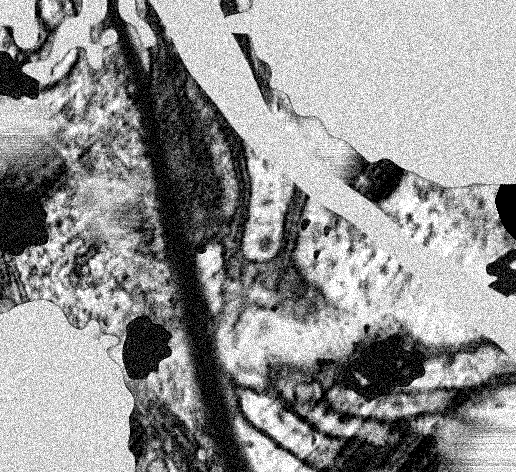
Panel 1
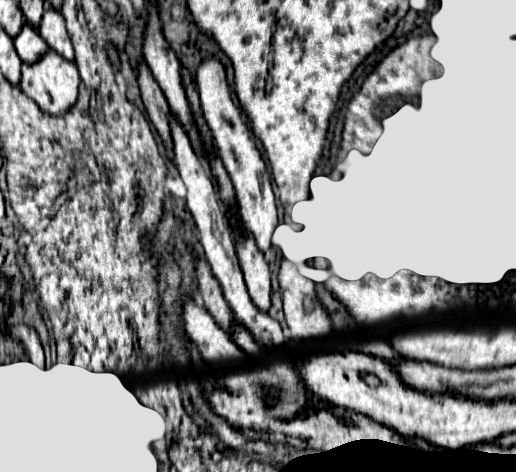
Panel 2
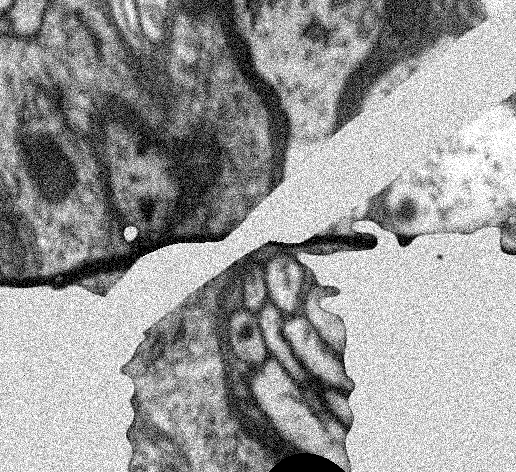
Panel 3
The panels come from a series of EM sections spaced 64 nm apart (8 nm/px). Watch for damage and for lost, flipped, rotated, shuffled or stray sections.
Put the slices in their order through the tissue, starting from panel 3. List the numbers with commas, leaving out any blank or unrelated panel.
3, 1, 2

